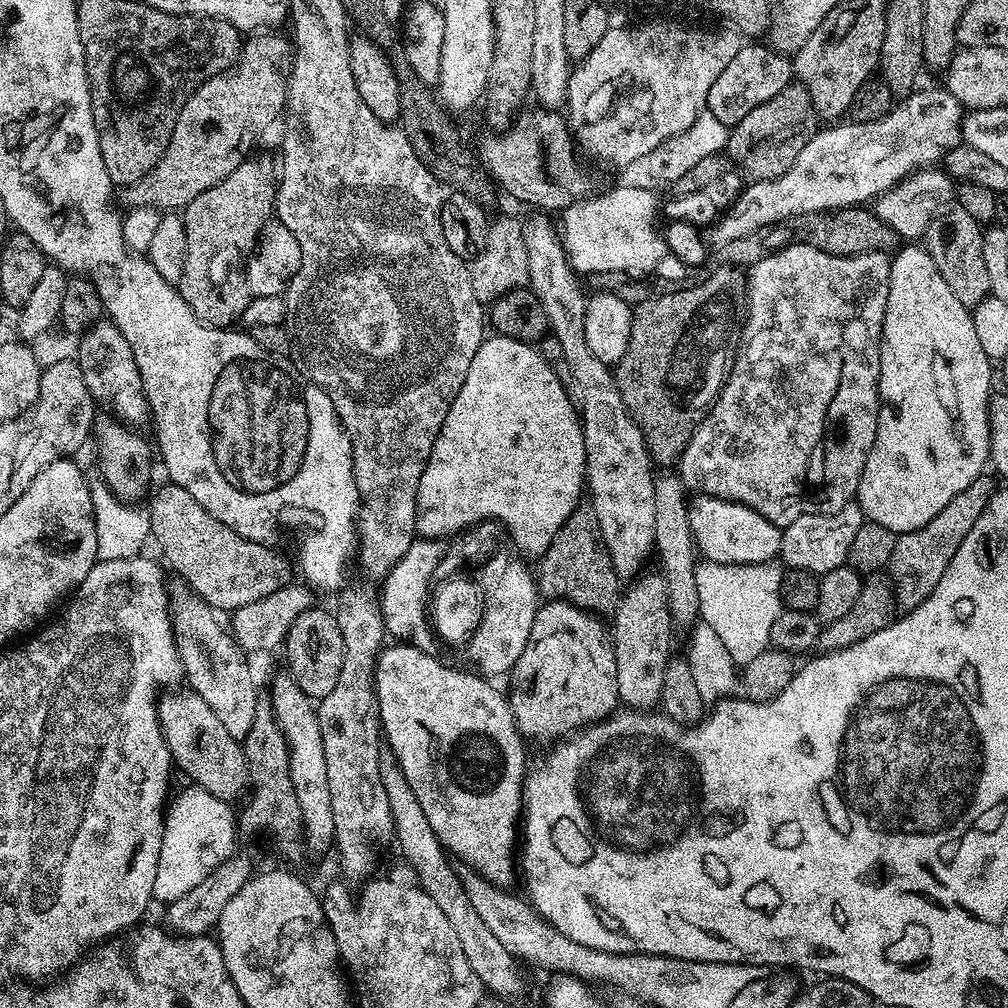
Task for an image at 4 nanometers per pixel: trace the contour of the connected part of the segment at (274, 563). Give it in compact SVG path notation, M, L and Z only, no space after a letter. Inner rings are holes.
M164 482L154 492L151 493L152 501L146 504L151 539L154 544L156 540L161 554L168 559L167 567L172 567L175 575L211 608L228 614L291 583L294 568L290 560L276 557L269 545L242 538L230 530L230 526L211 519L208 511L198 506L182 486Z

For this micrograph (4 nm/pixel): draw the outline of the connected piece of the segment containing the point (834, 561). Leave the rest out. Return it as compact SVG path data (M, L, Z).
M855 502L842 506L837 512L802 514L802 518L794 518L794 522L787 524L781 531L779 559L788 568L801 568L817 574L848 564L850 546L865 522L864 511Z

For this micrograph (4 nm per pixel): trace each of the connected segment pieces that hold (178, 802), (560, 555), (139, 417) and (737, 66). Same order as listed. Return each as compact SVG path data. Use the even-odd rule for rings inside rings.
M195 786L187 787L188 788L182 789L181 792L177 794L176 798L174 796L171 799L170 805L166 810L164 833L162 834L162 850L158 854L158 870L154 874L154 890L152 891L152 895L157 901L164 900L163 902L171 902L178 898L182 898L182 894L190 894L190 890L194 890L194 886L198 886L198 882L202 882L202 878L206 878L206 874L210 874L222 862L232 859L234 853L237 851L236 836L238 837L238 822L234 817L234 810L232 814L233 805L222 798L214 798L214 794L210 794L210 790L206 790L205 788L198 788Z
M581 502L564 522L558 534L554 534L554 542L539 557L540 572L538 570L539 595L548 600L568 600L579 608L585 608L593 614L615 613L622 595L622 577L614 570L614 562L610 558L610 550L602 538L602 530L598 526L598 514L591 503Z
M100 318L85 329L78 341L80 341L78 363L82 370L82 378L86 378L86 390L90 390L93 401L100 402L103 396L108 396L113 410L117 412L113 413L123 423L129 426L140 426L136 424L147 425L150 420L150 413L148 399L142 386L142 374L138 374L138 362L134 362L134 350L130 346L128 339L122 334L122 330L118 330L118 326L112 323L111 319Z
M748 42L743 45L718 75L710 88L707 111L714 114L723 124L734 126L762 102L770 102L786 85L793 83L794 64L785 53L764 42ZM763 43L763 44L760 44Z

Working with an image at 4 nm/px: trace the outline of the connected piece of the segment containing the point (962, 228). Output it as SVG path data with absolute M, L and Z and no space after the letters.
M948 206L937 212L926 233L926 247L934 258L934 266L938 266L954 296L969 308L990 294L990 274L986 274L986 258L982 258L983 237L982 224L959 206Z

